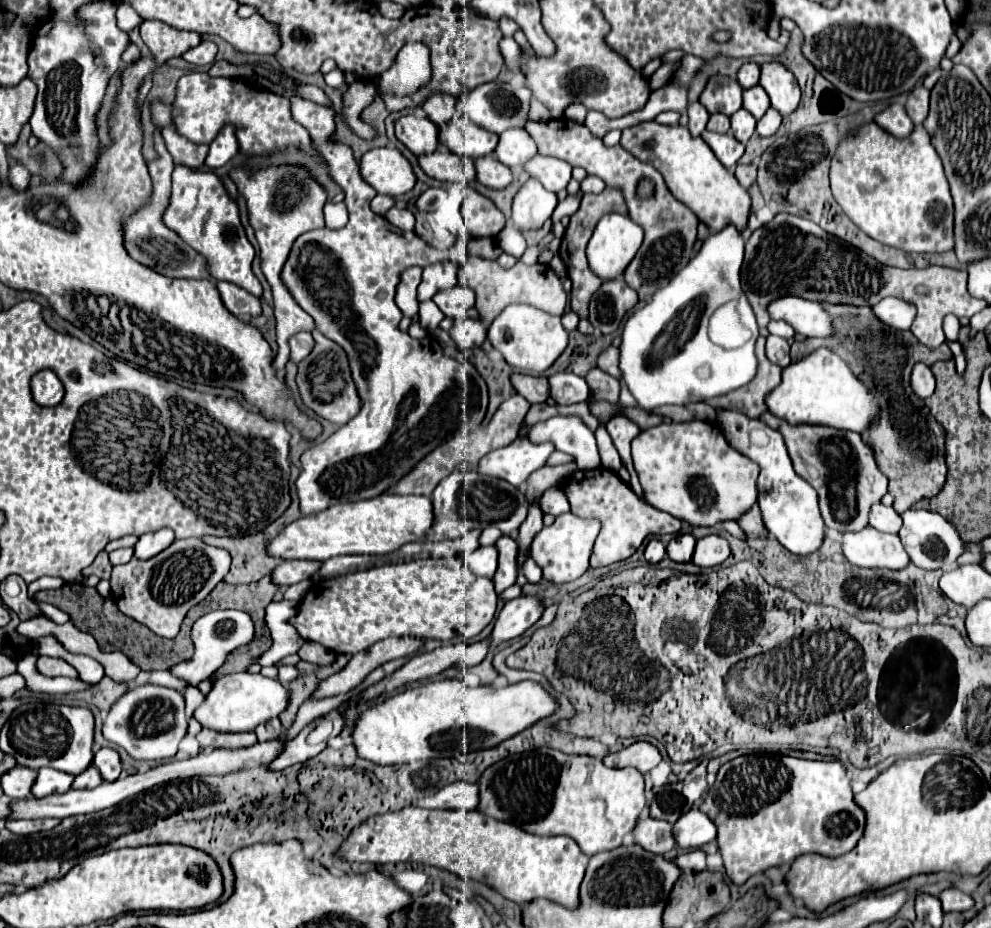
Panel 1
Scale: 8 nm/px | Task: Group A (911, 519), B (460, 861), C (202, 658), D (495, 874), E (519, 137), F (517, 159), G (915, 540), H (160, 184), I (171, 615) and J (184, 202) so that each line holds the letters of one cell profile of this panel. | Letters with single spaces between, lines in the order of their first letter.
A G
B D
C
E F
H
I
J

